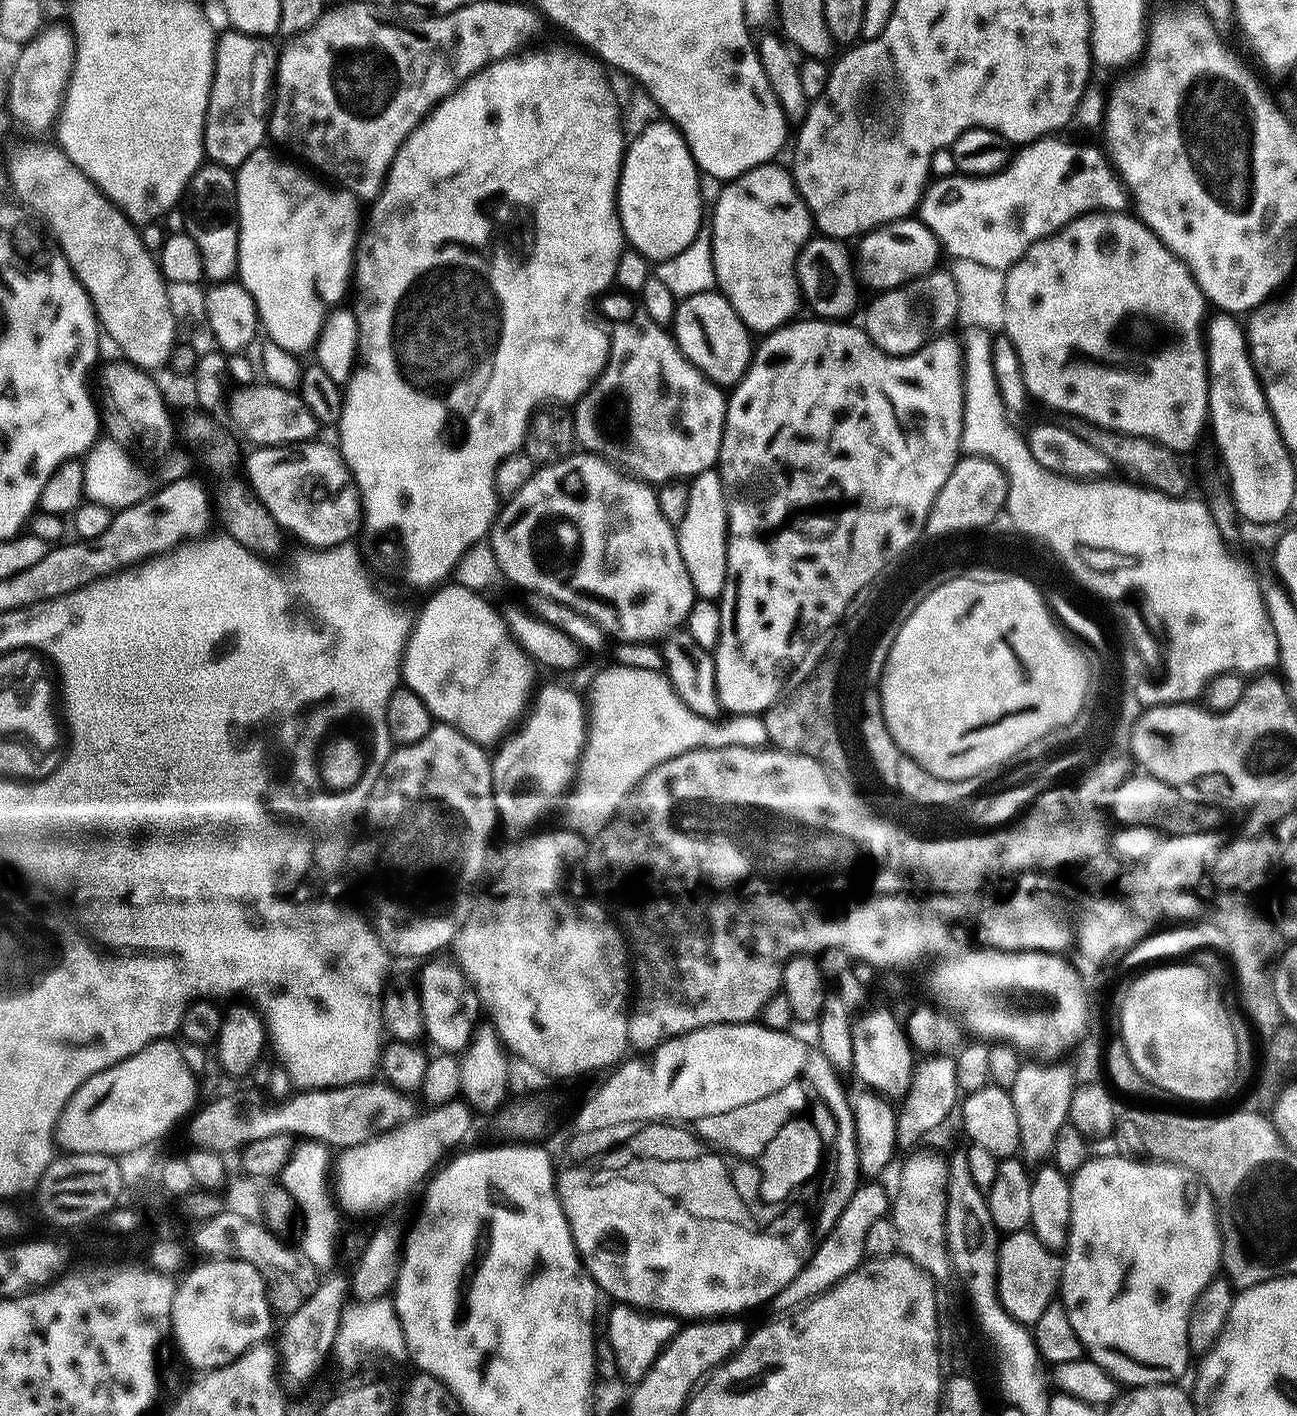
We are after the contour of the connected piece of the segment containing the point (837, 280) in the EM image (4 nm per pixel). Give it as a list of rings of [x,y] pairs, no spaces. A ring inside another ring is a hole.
[[[820,234],[805,242],[796,259],[796,281],[800,284],[803,303],[807,307],[809,304],[817,317],[833,322],[851,317],[848,315],[856,308],[858,276],[854,271],[853,253],[844,247],[841,241]]]

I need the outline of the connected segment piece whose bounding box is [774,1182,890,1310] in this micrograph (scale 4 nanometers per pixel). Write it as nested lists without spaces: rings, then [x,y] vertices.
[[[880,1182],[861,1183],[851,1196],[850,1202],[843,1208],[842,1214],[835,1220],[827,1235],[821,1237],[812,1249],[812,1255],[804,1263],[804,1268],[779,1293],[774,1304],[780,1310],[795,1310],[818,1298],[826,1289],[830,1289],[840,1281],[846,1273],[860,1266],[864,1260],[865,1238],[874,1222],[883,1219],[890,1210],[890,1194],[884,1190]]]

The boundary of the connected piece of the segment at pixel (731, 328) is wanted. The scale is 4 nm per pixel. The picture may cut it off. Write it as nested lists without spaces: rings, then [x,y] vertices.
[[[719,290],[683,297],[676,305],[670,331],[680,353],[714,384],[739,384],[748,371],[748,365],[752,363],[754,340],[751,340],[753,337],[750,330],[744,325],[742,318],[738,318],[734,306],[730,306],[728,299]]]

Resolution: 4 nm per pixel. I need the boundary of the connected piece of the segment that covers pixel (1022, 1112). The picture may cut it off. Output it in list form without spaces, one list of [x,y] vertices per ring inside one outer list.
[[[1021,1063],[1018,1078],[1014,1078],[1010,1089],[1014,1102],[1014,1114],[1018,1114],[1020,1148],[1022,1152],[1025,1152],[1023,1155],[1029,1161],[1032,1159],[1036,1160],[1035,1162],[1051,1157],[1054,1138],[1058,1138],[1058,1130],[1062,1130],[1062,1126],[1068,1123],[1070,1098],[1074,1087],[1073,1065],[1071,1063],[1044,1063],[1048,1064]]]

